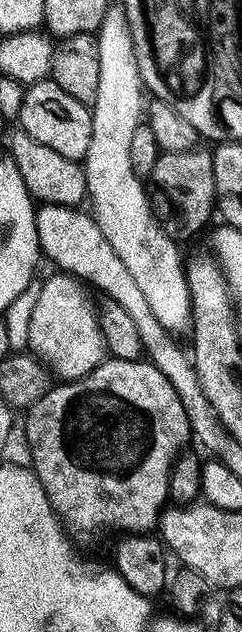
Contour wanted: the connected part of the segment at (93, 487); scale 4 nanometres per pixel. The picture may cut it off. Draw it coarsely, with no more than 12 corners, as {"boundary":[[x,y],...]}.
{"boundary":[[105,359],[25,410],[71,538],[146,535],[191,440],[149,360]]}

